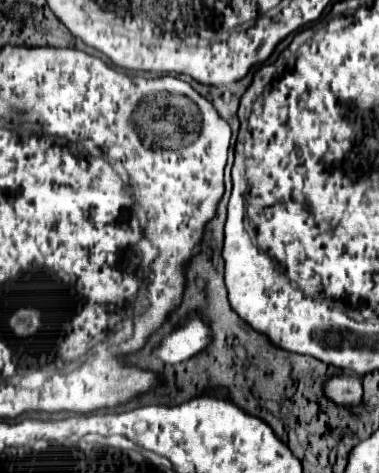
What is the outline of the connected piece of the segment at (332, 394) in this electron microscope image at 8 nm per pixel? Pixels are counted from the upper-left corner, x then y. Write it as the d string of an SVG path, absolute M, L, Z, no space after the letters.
M352 374L352 376L334 376L326 382L324 392L336 404L344 404L344 406L360 404L360 400L362 400L362 380L356 374Z

